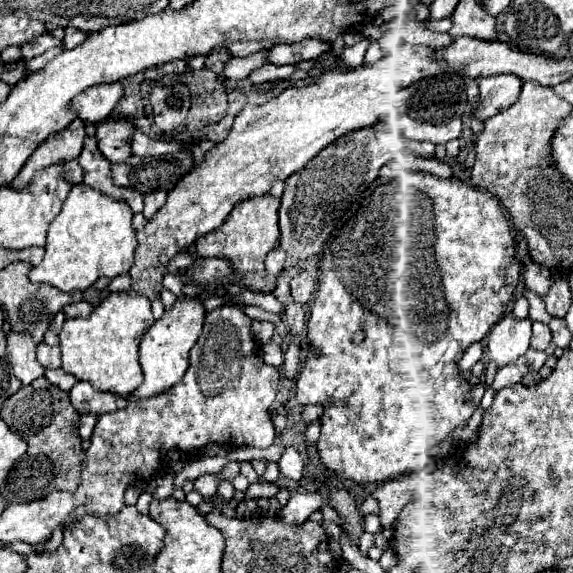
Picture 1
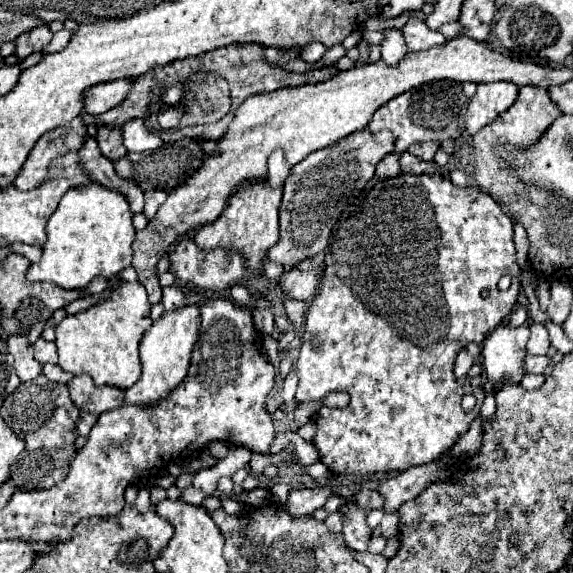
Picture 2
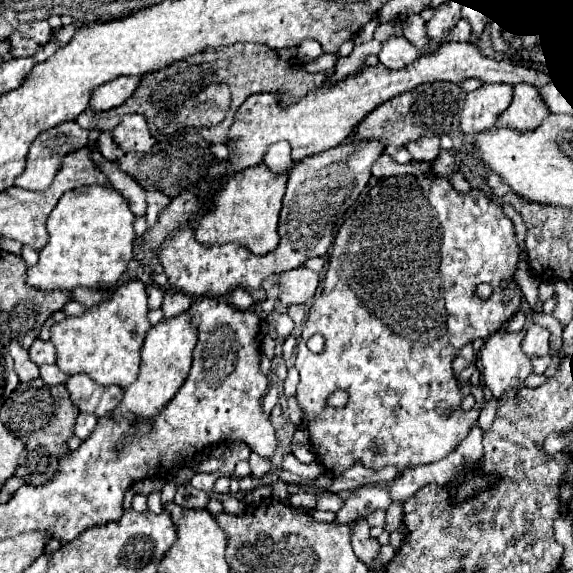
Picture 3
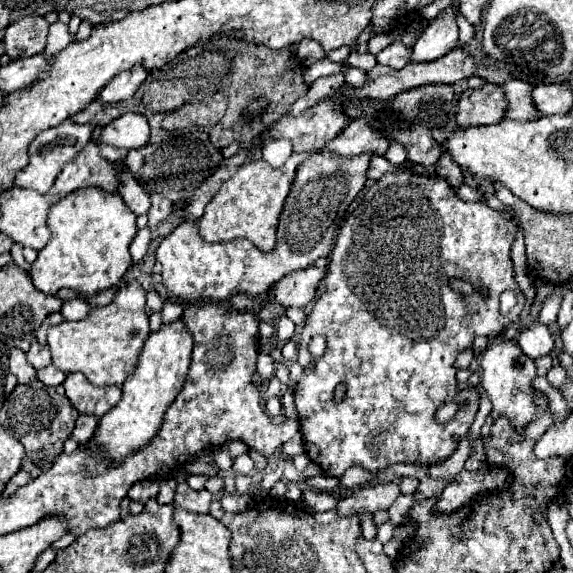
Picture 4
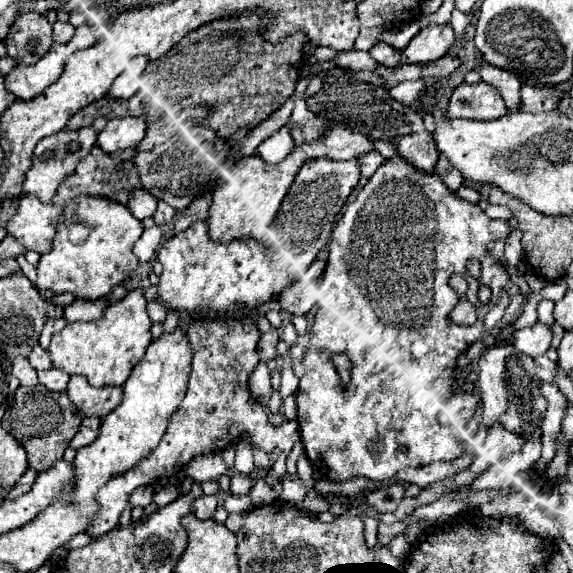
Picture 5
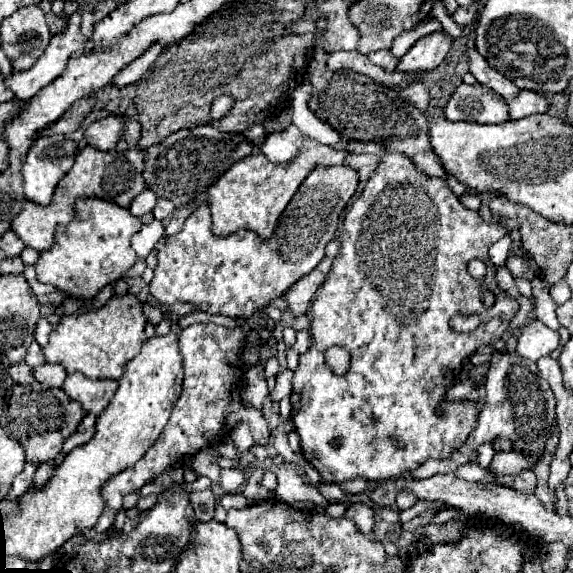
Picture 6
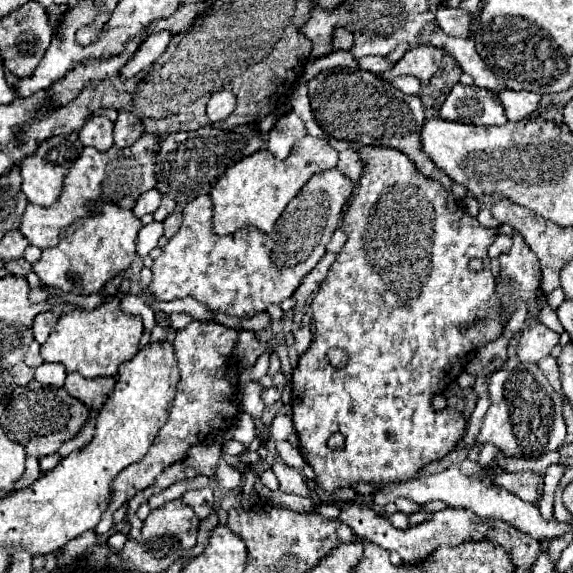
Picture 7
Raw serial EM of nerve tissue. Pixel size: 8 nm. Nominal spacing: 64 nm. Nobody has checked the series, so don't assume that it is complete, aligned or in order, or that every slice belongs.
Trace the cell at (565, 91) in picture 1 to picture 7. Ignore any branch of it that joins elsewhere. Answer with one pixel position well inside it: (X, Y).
(518, 104)

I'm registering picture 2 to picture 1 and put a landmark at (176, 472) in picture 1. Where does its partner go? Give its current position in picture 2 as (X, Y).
(176, 468)

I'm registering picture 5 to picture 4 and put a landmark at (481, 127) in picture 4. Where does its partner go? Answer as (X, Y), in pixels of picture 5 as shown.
(478, 124)

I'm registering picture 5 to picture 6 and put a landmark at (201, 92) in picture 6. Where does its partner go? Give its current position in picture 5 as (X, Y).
(198, 89)

